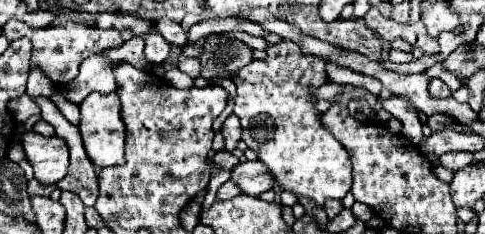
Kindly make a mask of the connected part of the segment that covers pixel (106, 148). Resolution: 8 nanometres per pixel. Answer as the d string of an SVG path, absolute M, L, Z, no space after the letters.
M90 94L80 102L80 134L82 142L86 148L86 154L92 164L104 168L104 166L114 166L114 164L124 164L124 124L122 118L118 116L118 98L112 94Z

